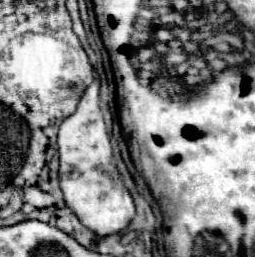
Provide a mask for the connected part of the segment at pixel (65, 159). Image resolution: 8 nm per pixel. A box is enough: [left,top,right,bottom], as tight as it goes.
[59,85,135,235]

